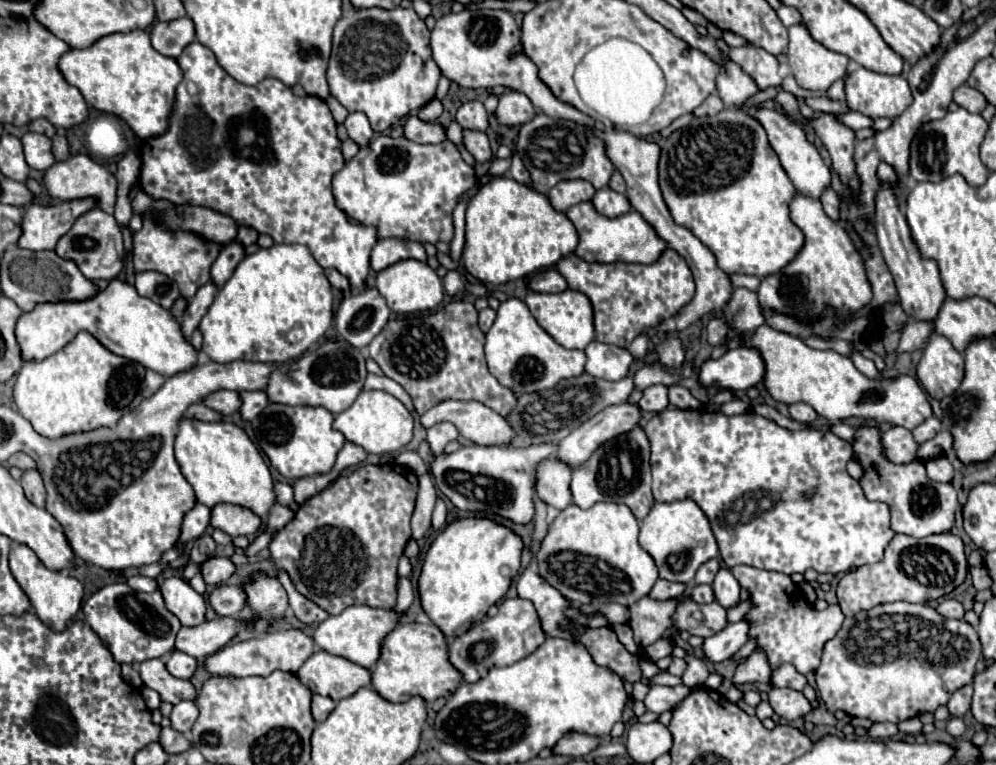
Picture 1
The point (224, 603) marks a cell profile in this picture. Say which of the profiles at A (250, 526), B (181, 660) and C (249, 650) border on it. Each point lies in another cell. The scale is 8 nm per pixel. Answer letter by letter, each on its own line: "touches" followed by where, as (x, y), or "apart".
A: apart
B: apart
C: apart

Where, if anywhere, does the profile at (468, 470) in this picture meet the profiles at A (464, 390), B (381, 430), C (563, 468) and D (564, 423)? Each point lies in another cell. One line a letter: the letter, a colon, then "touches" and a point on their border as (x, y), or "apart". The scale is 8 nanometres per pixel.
A: apart
B: apart
C: touches (535, 469)
D: touches (537, 443)

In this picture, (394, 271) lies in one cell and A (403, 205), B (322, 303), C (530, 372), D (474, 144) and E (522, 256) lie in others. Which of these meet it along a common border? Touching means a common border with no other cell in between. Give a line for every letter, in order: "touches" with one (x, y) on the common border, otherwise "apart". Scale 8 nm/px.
A: apart
B: apart
C: apart
D: apart
E: apart

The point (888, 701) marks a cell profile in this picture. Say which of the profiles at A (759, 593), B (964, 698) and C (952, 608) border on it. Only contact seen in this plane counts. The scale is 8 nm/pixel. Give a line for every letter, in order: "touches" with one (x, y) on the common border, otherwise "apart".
A: touches (826, 642)
B: touches (956, 690)
C: touches (945, 616)

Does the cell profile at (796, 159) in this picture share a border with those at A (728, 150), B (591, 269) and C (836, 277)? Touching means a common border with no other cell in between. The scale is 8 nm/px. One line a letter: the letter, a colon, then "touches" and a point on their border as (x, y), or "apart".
A: touches (774, 151)
B: apart
C: touches (807, 194)

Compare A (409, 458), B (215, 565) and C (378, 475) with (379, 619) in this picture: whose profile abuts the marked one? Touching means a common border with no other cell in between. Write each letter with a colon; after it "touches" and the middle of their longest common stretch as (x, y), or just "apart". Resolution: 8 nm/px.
A: apart
B: apart
C: touches (362, 604)

